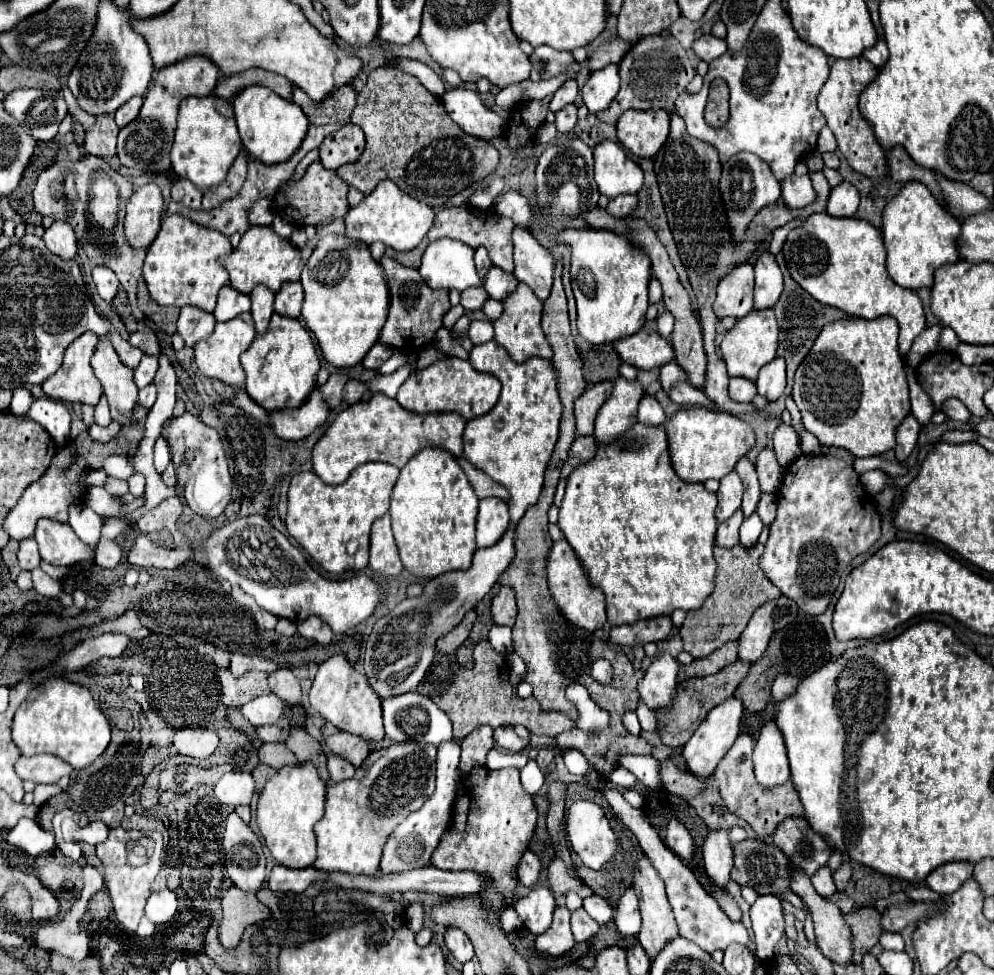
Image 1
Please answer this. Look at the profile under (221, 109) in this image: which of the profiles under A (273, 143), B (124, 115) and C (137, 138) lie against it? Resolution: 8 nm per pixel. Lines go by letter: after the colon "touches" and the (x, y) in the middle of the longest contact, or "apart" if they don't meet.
A: touches (236, 124)
B: apart
C: touches (176, 123)

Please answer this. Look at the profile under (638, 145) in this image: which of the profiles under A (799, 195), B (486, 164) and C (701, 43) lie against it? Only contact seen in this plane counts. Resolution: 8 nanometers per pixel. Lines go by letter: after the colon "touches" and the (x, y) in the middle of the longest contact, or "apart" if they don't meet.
A: apart
B: apart
C: apart

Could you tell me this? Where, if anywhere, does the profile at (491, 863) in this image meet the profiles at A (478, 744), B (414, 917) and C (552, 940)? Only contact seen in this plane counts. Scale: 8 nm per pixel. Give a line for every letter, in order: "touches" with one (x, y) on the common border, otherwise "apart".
A: touches (472, 770)
B: apart
C: apart

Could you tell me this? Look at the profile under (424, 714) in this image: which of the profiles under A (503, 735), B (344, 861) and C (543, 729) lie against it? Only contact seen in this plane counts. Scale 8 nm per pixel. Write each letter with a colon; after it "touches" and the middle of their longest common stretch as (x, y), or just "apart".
A: apart
B: touches (418, 741)
C: touches (445, 713)

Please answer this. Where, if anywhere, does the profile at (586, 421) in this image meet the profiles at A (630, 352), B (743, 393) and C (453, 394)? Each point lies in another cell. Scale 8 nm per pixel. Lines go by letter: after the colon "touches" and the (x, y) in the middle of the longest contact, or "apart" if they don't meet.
A: apart
B: apart
C: apart

